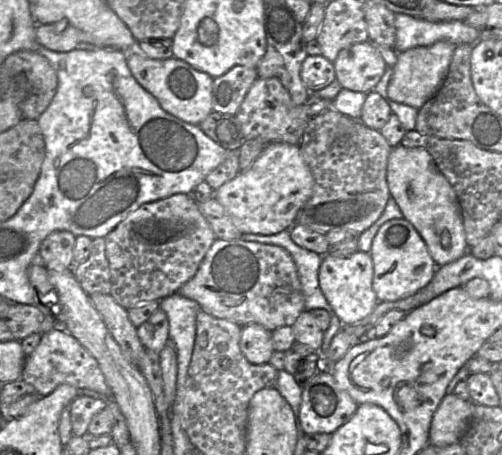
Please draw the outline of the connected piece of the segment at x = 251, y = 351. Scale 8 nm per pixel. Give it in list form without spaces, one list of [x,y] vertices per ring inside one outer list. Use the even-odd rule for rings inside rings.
[[[257,324],[242,327],[239,345],[245,358],[255,365],[269,363],[274,352],[272,332]]]

